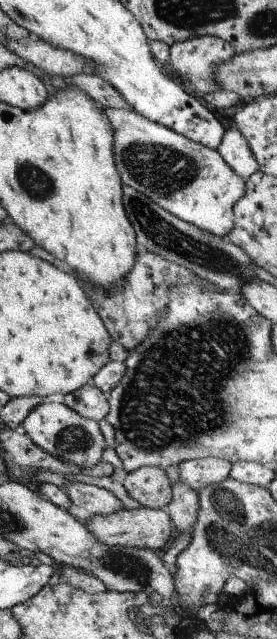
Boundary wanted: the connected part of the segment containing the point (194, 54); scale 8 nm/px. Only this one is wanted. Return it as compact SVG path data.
M204 35L176 41L169 46L169 53L172 70L178 76L184 75L200 91L198 94L204 96L221 90L213 76L215 68L230 60L236 52L228 41Z

